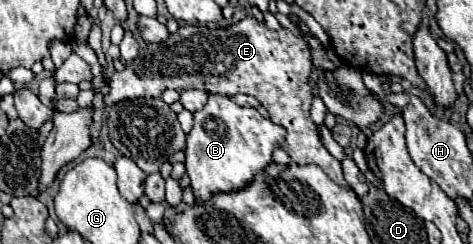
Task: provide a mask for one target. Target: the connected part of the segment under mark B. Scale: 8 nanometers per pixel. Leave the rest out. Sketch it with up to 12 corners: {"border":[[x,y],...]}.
{"border":[[211,94],[187,134],[197,204],[245,188],[283,126]]}

